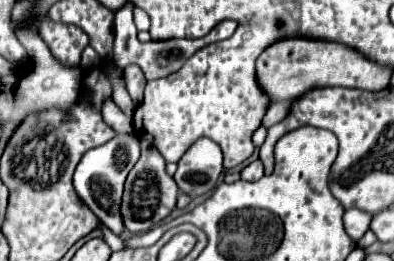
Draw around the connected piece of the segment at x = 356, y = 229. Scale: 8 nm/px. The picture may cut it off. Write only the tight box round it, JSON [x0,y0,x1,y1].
[345,209,373,241]

